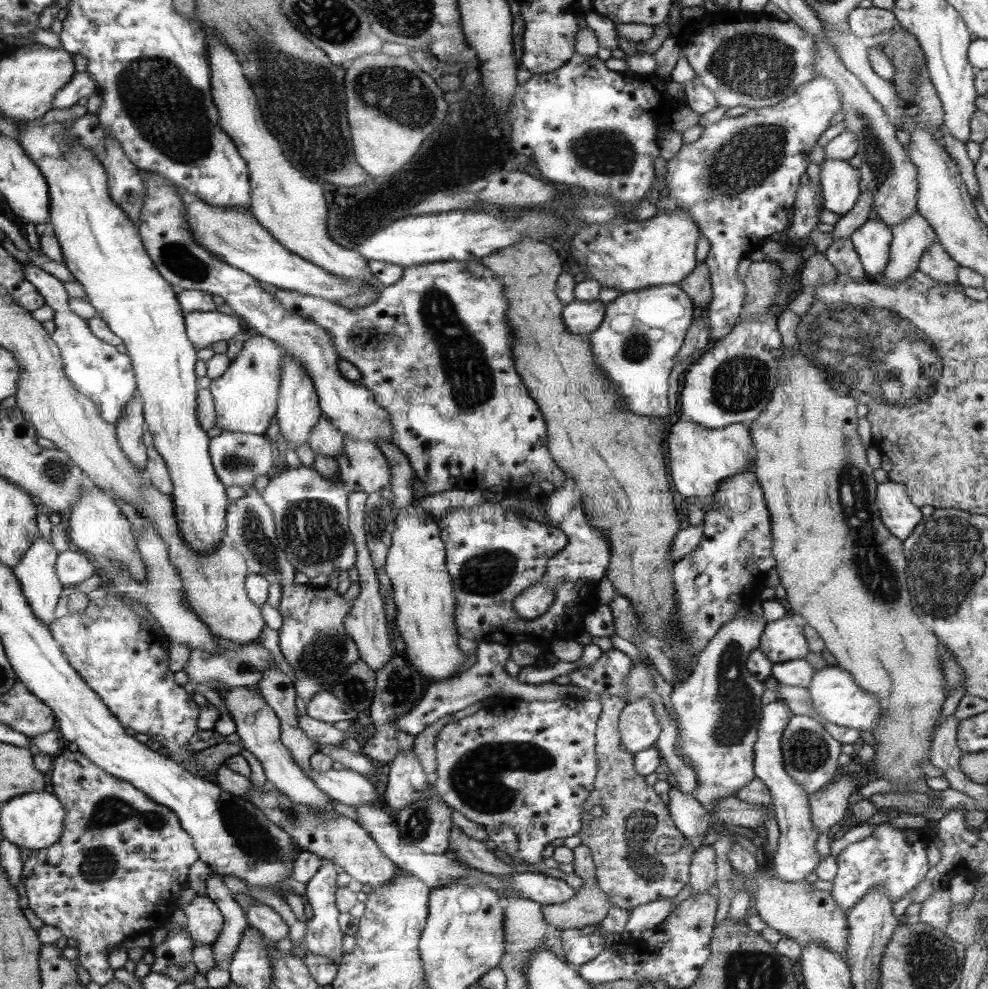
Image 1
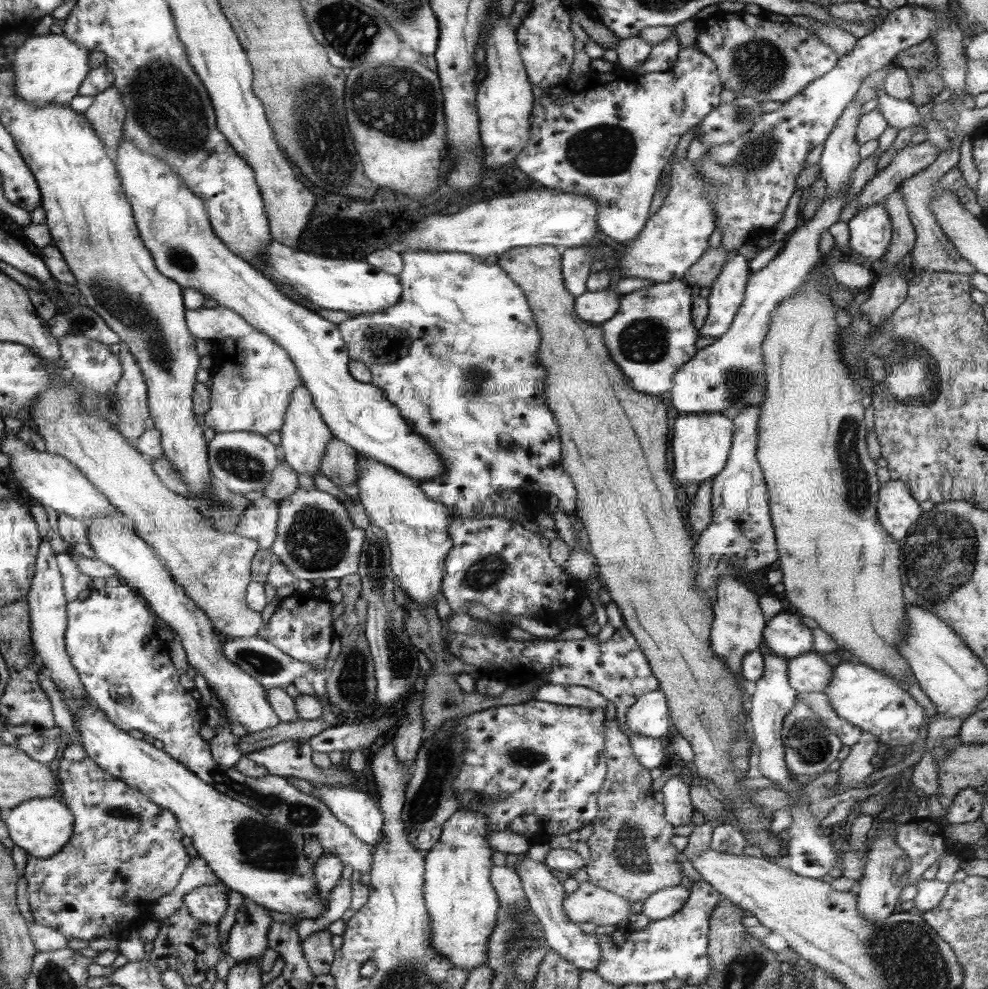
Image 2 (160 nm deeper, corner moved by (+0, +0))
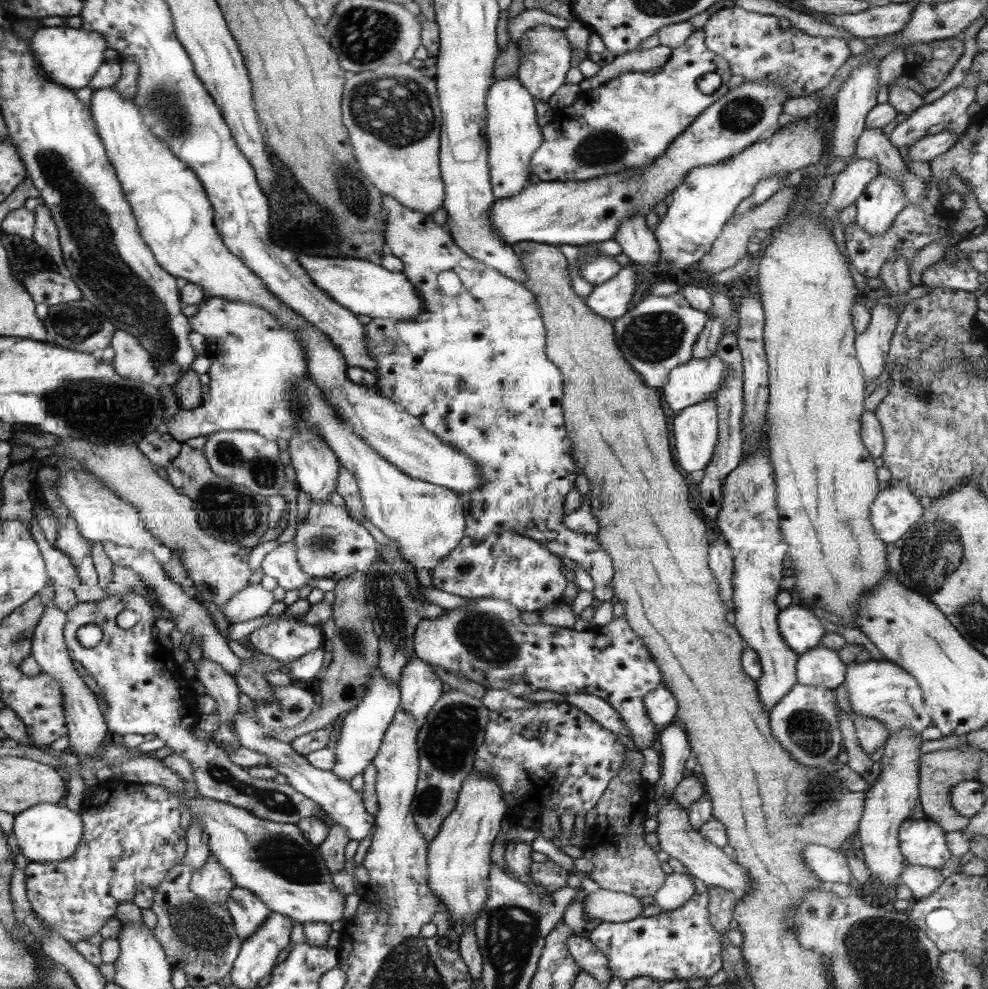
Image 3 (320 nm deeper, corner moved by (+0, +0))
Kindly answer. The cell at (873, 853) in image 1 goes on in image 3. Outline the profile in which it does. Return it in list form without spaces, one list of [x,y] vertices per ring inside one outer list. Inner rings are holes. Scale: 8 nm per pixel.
[[[927,818],[906,820],[899,828],[898,838],[901,841],[901,852],[908,864],[914,864],[919,867],[936,869],[944,865],[952,856],[950,848],[947,845],[947,832],[934,821]]]

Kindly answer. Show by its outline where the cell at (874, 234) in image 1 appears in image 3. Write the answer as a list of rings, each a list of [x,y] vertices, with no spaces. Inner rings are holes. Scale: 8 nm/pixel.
[[[879,173],[864,188],[862,194],[855,200],[857,208],[855,221],[871,235],[882,235],[894,222],[896,215],[906,208],[907,200],[902,186],[898,186],[898,180],[890,178],[886,173]]]

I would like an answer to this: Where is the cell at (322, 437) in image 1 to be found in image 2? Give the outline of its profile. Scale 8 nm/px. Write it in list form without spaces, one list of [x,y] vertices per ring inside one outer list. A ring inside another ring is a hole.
[[[333,438],[326,448],[321,473],[330,478],[336,486],[351,484],[358,478],[357,462],[358,453],[342,443],[342,440]]]

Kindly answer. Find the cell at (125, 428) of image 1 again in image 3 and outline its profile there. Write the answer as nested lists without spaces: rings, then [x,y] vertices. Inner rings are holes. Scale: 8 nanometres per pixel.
[[[115,329],[110,346],[115,352],[110,362],[122,376],[157,387],[164,383],[150,352],[143,348],[136,336]]]

